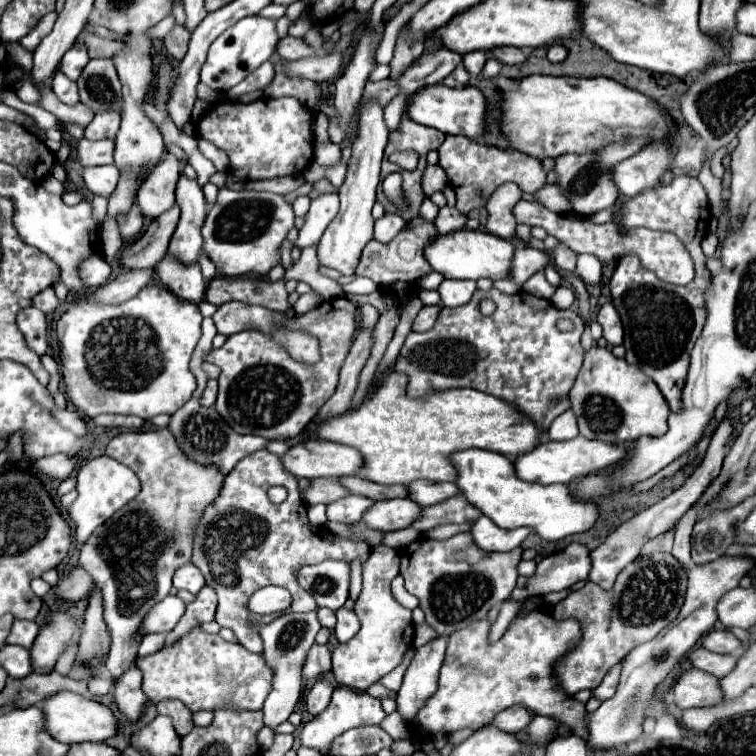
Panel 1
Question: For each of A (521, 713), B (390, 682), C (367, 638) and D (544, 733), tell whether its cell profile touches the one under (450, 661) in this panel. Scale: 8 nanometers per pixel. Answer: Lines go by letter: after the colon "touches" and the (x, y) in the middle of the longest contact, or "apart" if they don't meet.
A: touches (514, 705)
B: apart
C: apart
D: touches (548, 717)

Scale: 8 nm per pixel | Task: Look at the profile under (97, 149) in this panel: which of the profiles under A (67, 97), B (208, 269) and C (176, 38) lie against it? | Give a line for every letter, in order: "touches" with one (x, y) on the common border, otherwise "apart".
A: apart
B: apart
C: apart

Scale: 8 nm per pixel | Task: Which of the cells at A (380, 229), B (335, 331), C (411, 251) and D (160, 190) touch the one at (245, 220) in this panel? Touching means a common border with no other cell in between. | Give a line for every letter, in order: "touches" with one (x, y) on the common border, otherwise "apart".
A: apart
B: apart
C: apart
D: apart

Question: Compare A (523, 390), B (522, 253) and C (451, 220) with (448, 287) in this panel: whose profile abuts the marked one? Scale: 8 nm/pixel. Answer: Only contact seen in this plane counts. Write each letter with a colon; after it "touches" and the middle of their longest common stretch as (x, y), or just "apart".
A: touches (459, 305)
B: apart
C: apart

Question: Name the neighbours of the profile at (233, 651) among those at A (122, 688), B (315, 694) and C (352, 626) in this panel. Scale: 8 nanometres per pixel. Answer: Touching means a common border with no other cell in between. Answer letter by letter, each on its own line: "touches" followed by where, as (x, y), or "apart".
A: touches (141, 681)
B: apart
C: apart

